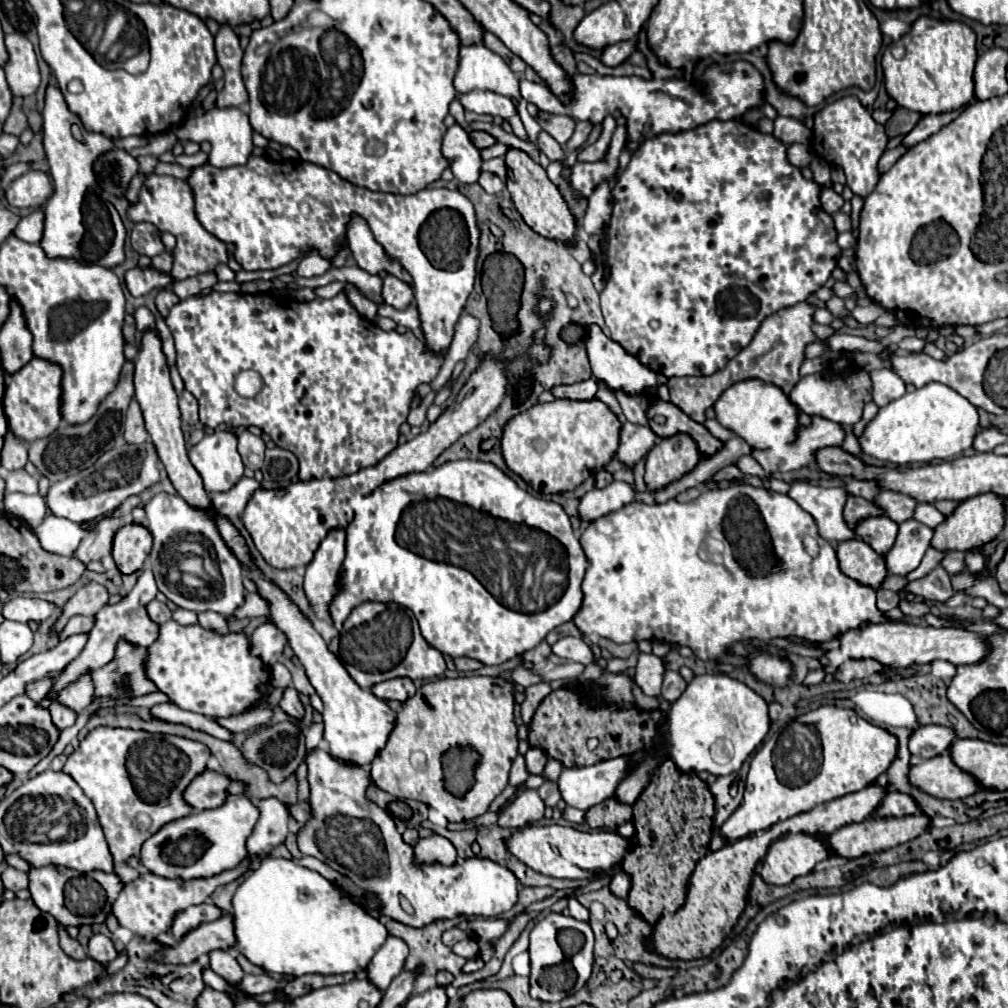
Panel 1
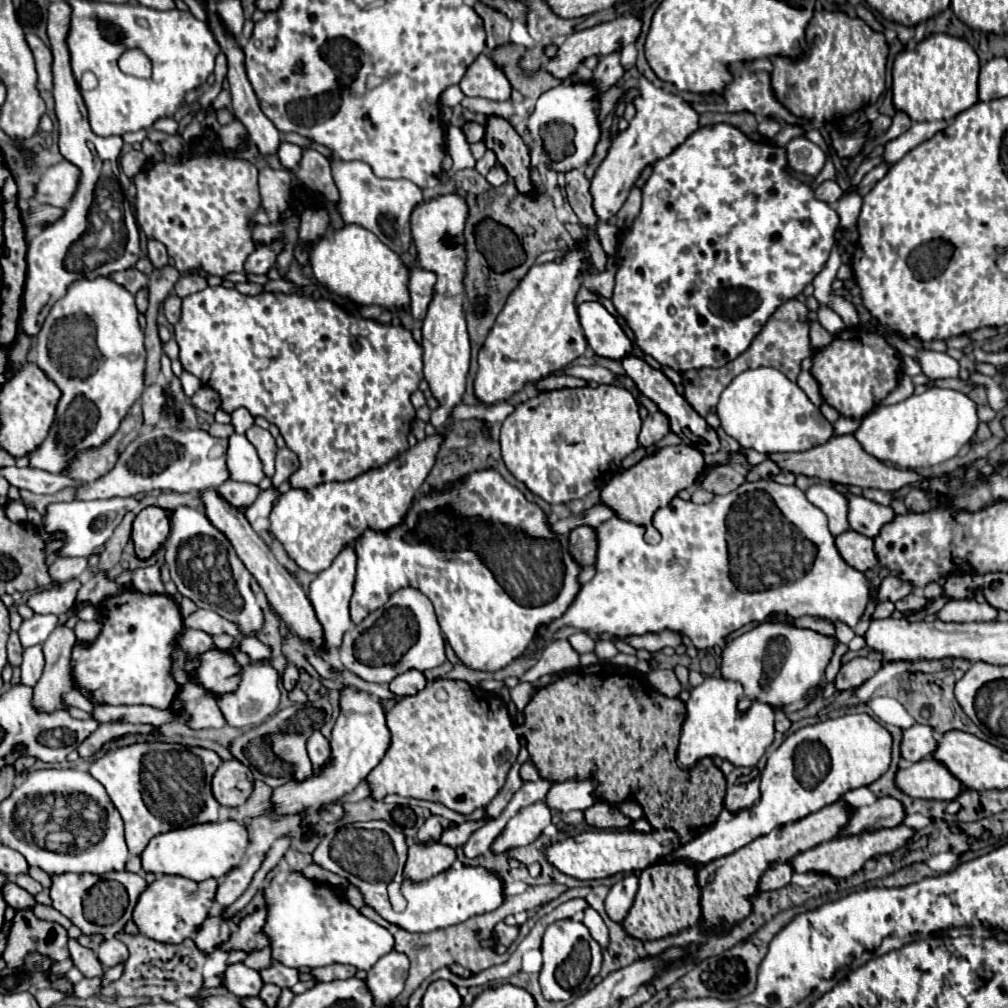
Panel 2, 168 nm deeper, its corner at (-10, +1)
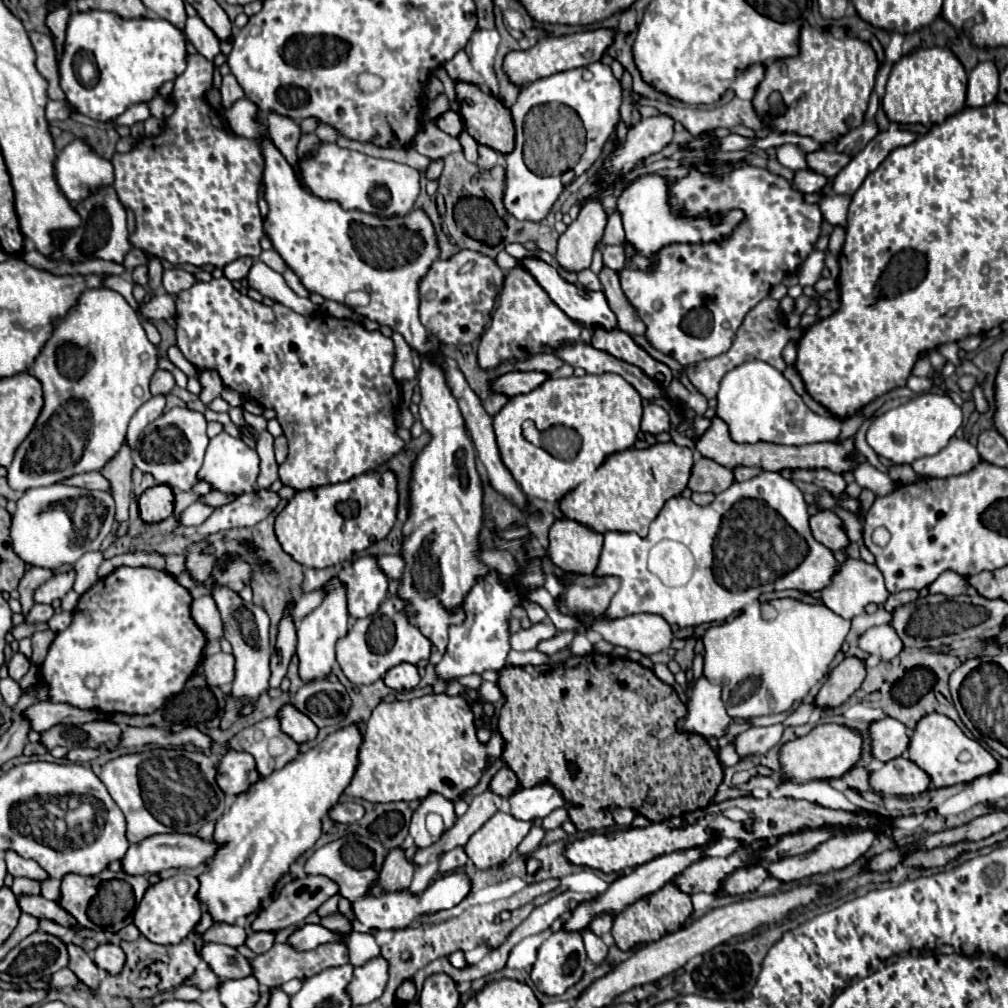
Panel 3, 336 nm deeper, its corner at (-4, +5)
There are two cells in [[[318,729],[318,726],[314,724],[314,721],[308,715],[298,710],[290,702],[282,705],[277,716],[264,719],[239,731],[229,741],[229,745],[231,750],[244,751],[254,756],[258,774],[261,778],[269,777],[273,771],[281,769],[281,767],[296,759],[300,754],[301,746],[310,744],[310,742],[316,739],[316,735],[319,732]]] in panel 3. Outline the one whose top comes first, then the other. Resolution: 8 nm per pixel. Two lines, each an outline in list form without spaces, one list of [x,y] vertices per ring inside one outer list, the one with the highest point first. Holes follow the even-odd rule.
[[[292,702],[282,705],[277,718],[279,718],[282,733],[288,735],[289,739],[299,743],[300,746],[310,744],[318,735],[318,726]]]
[[[277,716],[259,721],[239,731],[229,741],[231,750],[244,751],[254,756],[256,770],[263,777],[296,759],[301,751],[299,743],[282,733]]]

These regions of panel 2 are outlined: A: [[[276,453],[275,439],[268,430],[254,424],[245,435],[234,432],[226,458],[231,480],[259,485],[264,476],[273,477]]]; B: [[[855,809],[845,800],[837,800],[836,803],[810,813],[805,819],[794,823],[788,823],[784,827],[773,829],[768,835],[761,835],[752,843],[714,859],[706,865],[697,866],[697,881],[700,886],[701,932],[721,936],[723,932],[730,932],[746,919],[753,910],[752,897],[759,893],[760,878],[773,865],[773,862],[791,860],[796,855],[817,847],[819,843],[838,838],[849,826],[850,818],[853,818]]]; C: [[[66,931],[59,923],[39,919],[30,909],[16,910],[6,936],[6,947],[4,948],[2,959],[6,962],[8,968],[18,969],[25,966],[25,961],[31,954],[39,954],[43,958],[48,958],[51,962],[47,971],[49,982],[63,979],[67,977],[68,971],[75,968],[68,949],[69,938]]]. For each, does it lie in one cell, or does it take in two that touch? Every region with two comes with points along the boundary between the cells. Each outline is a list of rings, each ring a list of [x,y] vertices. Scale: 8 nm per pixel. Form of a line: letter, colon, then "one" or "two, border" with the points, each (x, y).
A: two, border (245, 435), (245, 438), (254, 447), (262, 466), (262, 472), (265, 475)
B: one
C: one

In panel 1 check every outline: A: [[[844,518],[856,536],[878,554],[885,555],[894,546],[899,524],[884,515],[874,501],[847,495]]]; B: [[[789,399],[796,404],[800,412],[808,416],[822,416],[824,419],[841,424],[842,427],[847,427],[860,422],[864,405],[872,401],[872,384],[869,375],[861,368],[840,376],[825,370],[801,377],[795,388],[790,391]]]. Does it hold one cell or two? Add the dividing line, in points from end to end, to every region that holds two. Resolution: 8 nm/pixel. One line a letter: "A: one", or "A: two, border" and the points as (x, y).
A: two, border (883, 515), (869, 515), (861, 519), (853, 528)
B: one

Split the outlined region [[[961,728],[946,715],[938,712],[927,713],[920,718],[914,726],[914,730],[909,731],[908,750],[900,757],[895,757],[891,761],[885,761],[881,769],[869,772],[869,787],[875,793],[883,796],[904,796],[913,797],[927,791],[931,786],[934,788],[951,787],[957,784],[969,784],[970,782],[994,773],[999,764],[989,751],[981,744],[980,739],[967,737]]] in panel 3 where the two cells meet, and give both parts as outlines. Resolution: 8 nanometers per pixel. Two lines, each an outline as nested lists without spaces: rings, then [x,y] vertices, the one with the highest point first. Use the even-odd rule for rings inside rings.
[[[932,712],[923,715],[914,730],[909,731],[908,759],[928,775],[934,788],[969,784],[977,777],[994,773],[999,766],[997,759],[984,748],[980,739],[969,739],[960,729],[950,717]]]
[[[907,754],[885,761],[881,769],[869,772],[869,787],[883,796],[913,797],[931,787],[928,775],[908,759]]]

